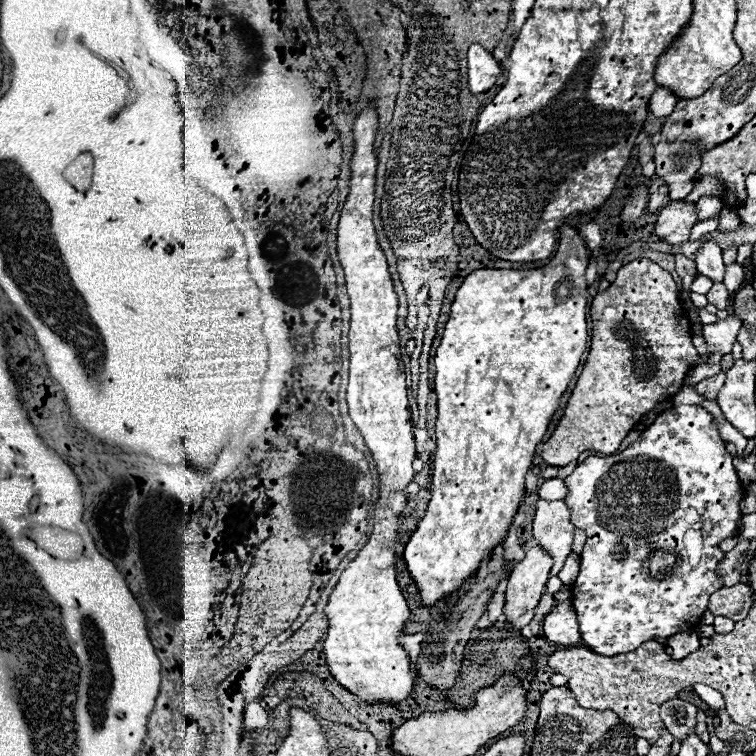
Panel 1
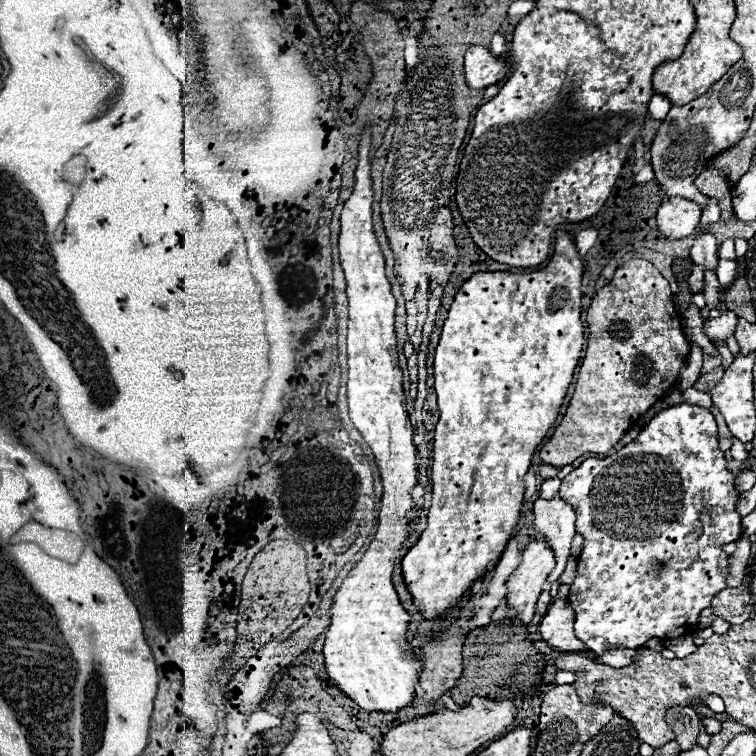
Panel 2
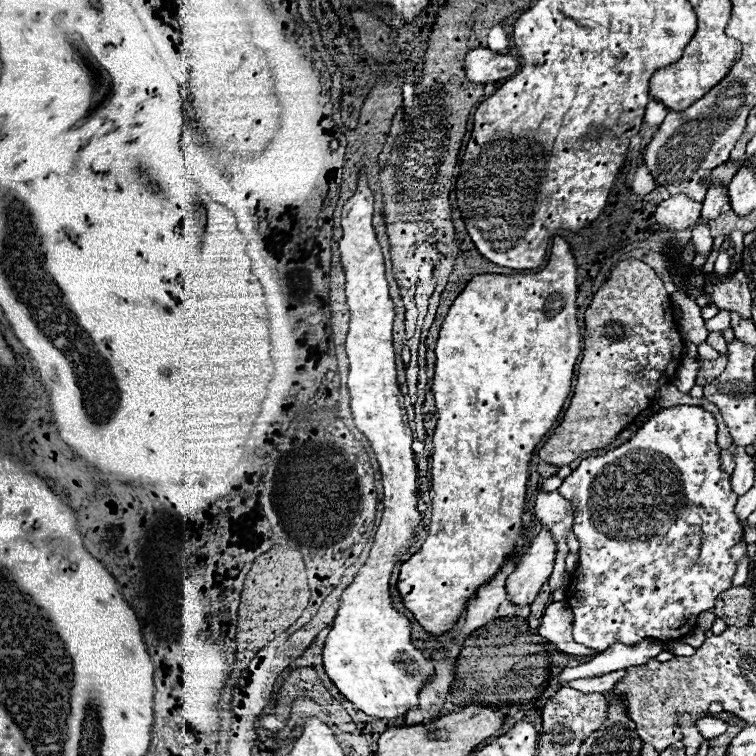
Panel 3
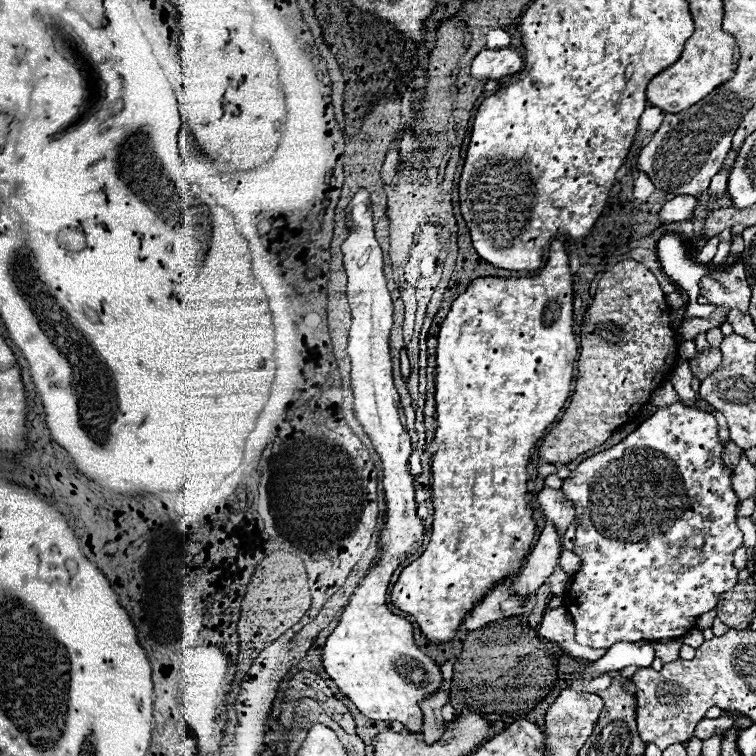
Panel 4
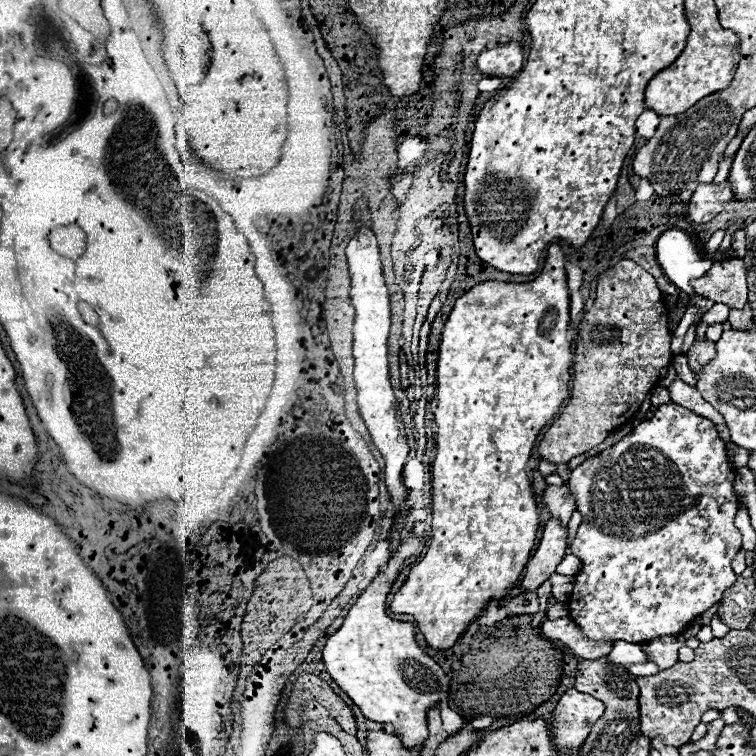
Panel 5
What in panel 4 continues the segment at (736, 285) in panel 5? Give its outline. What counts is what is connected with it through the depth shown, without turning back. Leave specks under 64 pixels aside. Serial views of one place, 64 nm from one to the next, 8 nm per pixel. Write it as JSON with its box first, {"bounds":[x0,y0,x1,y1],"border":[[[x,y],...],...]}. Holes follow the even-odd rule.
{"bounds":[700,262,750,312],"border":[[[738,262],[726,270],[710,270],[706,278],[700,280],[700,294],[708,298],[710,304],[748,312],[750,286],[746,284],[744,266]]]}

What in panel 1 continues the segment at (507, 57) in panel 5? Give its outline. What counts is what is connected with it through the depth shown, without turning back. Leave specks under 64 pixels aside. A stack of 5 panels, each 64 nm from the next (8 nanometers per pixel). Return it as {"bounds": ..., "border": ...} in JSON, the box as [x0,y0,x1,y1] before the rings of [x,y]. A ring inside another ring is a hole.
{"bounds":[468,44,502,96],"border":[[[472,44],[468,50],[468,84],[474,96],[490,90],[498,76],[502,74],[502,64],[494,60],[494,56],[484,50],[480,44]]]}

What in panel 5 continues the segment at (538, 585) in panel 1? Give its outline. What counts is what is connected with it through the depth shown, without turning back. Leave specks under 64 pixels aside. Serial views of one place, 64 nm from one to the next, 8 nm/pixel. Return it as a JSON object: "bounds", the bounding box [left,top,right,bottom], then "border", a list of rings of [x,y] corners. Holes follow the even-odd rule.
{"bounds":[520,518,566,592],"border":[[[550,518],[544,532],[542,540],[534,552],[534,556],[528,560],[524,568],[524,576],[520,580],[520,590],[522,592],[532,592],[536,590],[542,582],[550,578],[550,574],[556,572],[556,566],[562,562],[566,554],[566,528],[558,524],[558,520]]]}

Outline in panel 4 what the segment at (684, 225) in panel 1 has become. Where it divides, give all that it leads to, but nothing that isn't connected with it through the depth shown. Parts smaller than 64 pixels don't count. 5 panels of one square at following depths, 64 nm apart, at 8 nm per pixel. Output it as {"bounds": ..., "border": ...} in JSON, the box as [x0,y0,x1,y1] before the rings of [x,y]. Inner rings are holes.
{"bounds":[658,196,698,224],"border":[[[674,196],[662,206],[662,210],[658,212],[658,218],[666,224],[688,222],[688,220],[694,220],[696,206],[698,206],[698,200],[694,196]]]}

